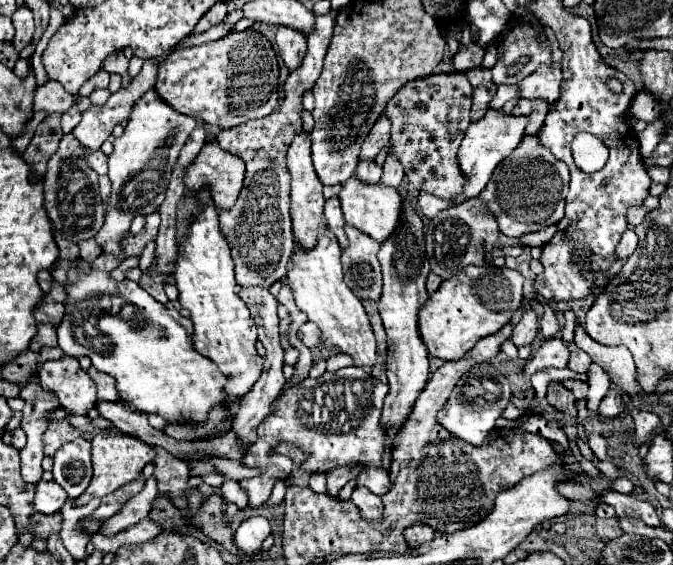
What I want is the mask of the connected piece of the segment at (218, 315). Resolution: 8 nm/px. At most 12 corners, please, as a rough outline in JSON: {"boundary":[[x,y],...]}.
{"boundary":[[210,192],[178,248],[192,344],[236,400],[264,360]]}

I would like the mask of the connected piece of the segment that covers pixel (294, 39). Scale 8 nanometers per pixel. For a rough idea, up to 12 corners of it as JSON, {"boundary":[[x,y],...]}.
{"boundary":[[280,26],[276,44],[286,68],[294,72],[306,54],[306,36]]}

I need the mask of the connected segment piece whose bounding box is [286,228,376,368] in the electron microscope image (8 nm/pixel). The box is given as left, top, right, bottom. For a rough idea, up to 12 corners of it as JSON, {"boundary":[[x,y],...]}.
{"boundary":[[336,236],[296,246],[286,278],[322,344],[376,364],[362,300],[344,282]]}

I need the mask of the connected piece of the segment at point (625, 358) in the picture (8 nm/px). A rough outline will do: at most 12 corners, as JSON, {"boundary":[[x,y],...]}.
{"boundary":[[576,324],[574,344],[614,384],[638,398],[634,358],[624,346],[594,342]]}

